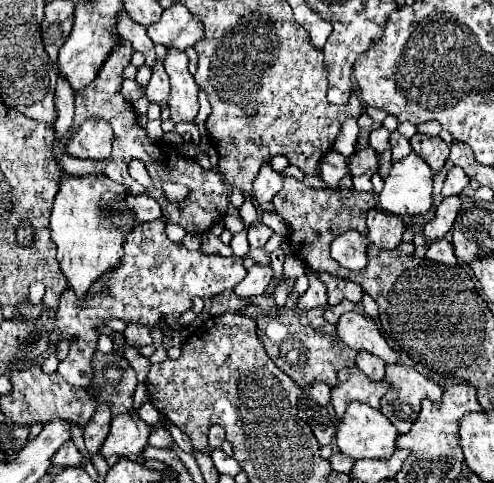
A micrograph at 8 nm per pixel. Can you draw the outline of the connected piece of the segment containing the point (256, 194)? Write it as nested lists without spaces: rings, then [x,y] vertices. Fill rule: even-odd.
[[[268,163],[260,169],[258,177],[252,183],[252,201],[268,203],[282,189],[282,175],[276,173]]]

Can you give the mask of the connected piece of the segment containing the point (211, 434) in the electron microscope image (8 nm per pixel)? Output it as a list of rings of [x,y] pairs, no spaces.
[[[218,425],[211,426],[207,435],[210,452],[214,449],[220,448],[222,443],[225,441],[225,431]]]

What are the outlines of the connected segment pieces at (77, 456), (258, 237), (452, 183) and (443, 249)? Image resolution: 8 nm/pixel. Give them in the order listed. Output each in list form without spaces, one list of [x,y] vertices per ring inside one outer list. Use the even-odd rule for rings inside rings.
[[[72,441],[64,443],[60,447],[60,451],[52,457],[52,463],[58,467],[80,467],[82,465],[82,453],[76,449],[76,445]]]
[[[256,221],[254,225],[248,227],[248,245],[250,249],[254,247],[264,247],[266,241],[272,237],[272,229],[268,229],[264,223]]]
[[[452,167],[452,171],[448,171],[448,177],[444,181],[442,187],[442,197],[450,197],[450,195],[462,195],[464,187],[468,185],[468,177],[460,167]]]
[[[438,239],[438,241],[430,243],[430,247],[426,251],[426,259],[436,261],[436,263],[444,263],[444,265],[456,265],[454,247],[448,239]]]

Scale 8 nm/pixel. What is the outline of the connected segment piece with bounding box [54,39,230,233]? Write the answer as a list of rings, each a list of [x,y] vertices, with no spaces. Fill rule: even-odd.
[[[120,39],[120,51],[116,51],[116,55],[108,57],[108,63],[104,63],[104,67],[100,69],[98,77],[84,89],[80,89],[74,97],[74,105],[76,105],[76,115],[72,121],[72,127],[68,131],[68,135],[72,135],[72,131],[76,131],[76,127],[80,127],[82,119],[86,117],[102,117],[106,119],[112,129],[114,129],[114,147],[112,147],[112,155],[108,159],[102,161],[94,161],[94,159],[72,159],[70,155],[66,155],[66,151],[62,151],[60,147],[54,147],[54,159],[58,163],[58,167],[68,173],[68,175],[86,175],[86,173],[102,173],[106,177],[110,177],[112,181],[124,183],[130,187],[130,193],[146,193],[150,197],[154,197],[162,209],[164,209],[164,219],[172,221],[174,211],[194,211],[194,231],[196,233],[204,233],[210,229],[210,225],[218,219],[222,219],[226,215],[228,209],[228,193],[230,187],[224,183],[224,179],[216,173],[216,171],[206,171],[202,169],[196,161],[188,159],[188,157],[180,157],[176,153],[176,159],[170,159],[170,149],[164,143],[154,143],[148,139],[146,131],[142,127],[138,127],[138,119],[136,113],[132,109],[132,105],[120,95],[120,85],[122,85],[122,69],[130,63],[132,57],[132,47],[128,47],[128,43],[124,43],[124,39]],[[130,159],[140,159],[144,161],[152,181],[154,181],[154,189],[140,189],[140,185],[136,185],[136,181],[128,175],[128,161]],[[162,181],[174,181],[174,183],[182,183],[190,189],[190,197],[178,205],[170,203],[164,199],[162,193]]]

